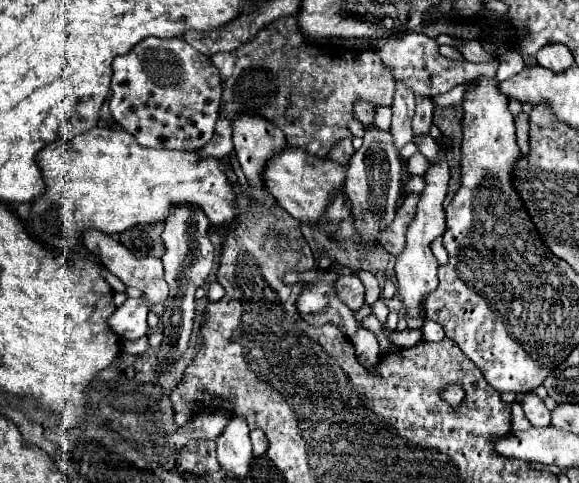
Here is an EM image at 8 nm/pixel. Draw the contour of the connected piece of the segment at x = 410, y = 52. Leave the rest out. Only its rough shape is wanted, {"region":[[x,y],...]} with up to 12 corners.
{"region":[[411,32],[379,50],[395,80],[437,96],[477,76],[499,60],[449,60],[437,40]]}

